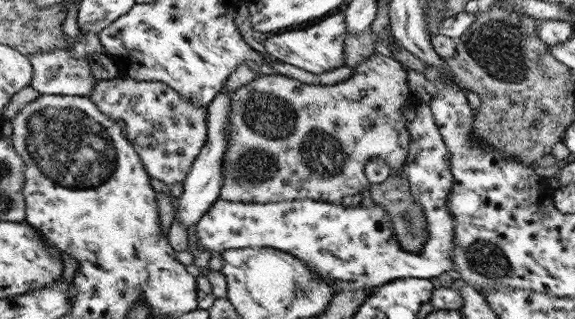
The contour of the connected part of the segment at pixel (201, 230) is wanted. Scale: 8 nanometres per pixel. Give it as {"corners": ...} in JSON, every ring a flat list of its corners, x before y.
{"corners":[[428,104,415,107,414,116,408,124,409,144,405,159,405,172,411,195,424,211,427,233,425,243,419,251,405,251,397,243,392,232,390,217,383,208,374,203,370,207,341,206,337,202,315,199,297,199,271,203,241,203,215,200,211,207,196,221,197,249,210,251,240,250,243,248,273,248,300,259,309,271,328,281,334,291,372,290,395,279,417,278,434,280,441,273,454,269,450,251,454,248,454,221,446,206,446,197,451,189,452,175,449,167,450,151,443,143]]}

